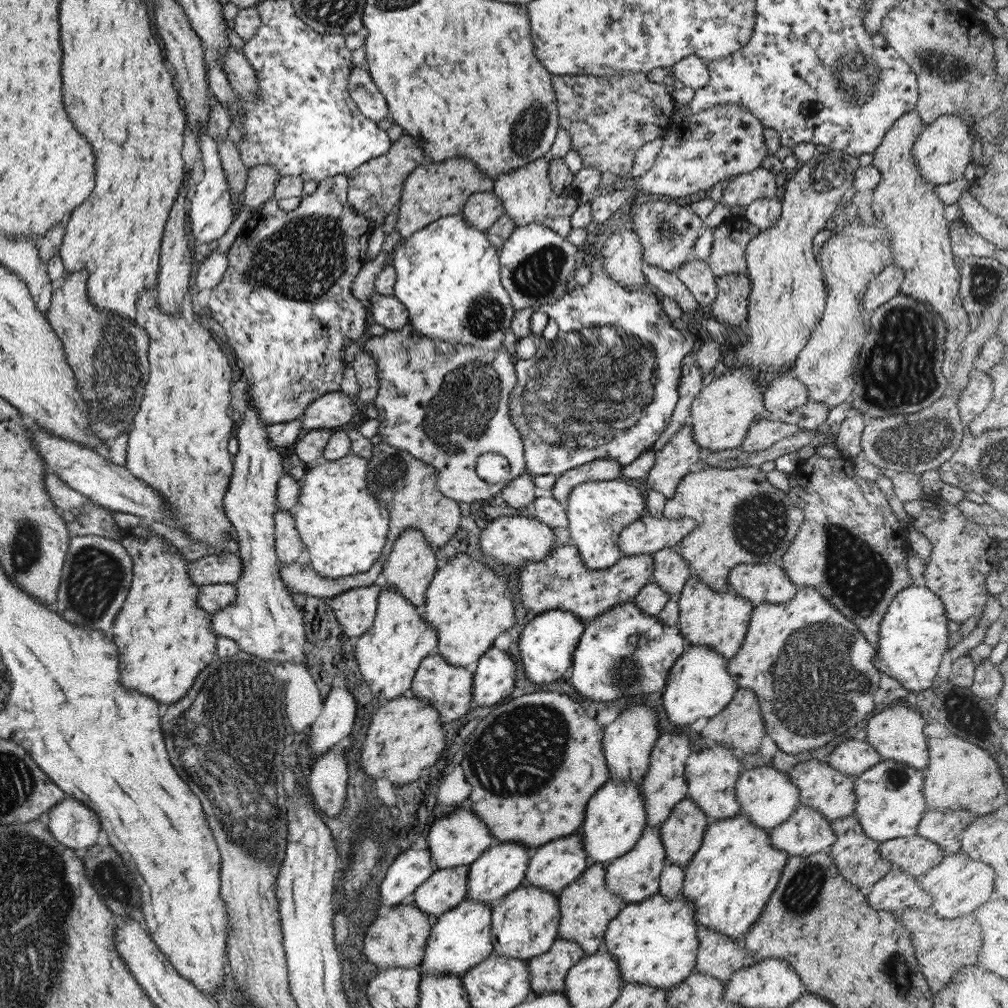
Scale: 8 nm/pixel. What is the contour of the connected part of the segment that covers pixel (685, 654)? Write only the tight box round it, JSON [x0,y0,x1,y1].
[661,645,738,727]

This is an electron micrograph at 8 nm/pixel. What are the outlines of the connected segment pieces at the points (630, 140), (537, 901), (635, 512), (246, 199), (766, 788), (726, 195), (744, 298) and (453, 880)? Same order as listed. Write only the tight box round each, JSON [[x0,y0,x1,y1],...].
[[551,72,675,178],[490,883,559,961],[564,479,645,570],[242,164,278,208],[734,765,800,834],[720,166,775,207],[710,272,750,327],[410,865,470,920]]

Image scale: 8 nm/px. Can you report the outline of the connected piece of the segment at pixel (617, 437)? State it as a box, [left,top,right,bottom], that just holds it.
[502,258,691,476]

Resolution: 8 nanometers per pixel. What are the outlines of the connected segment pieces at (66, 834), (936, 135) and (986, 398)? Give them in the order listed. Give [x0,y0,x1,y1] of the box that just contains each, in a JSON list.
[[44,796,100,853],[912,115,975,186],[956,368,992,431]]

